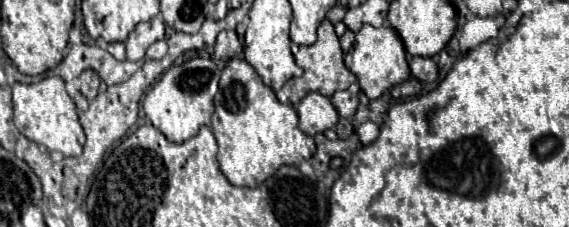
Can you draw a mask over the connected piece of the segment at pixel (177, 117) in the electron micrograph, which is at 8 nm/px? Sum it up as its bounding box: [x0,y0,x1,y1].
[142,58,220,142]

